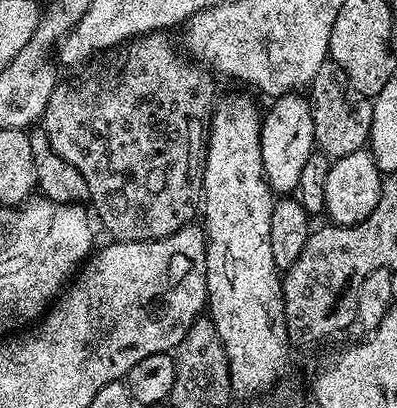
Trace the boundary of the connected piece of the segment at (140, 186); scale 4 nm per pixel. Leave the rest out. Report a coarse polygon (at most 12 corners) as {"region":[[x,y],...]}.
{"region":[[156,31],[41,127],[117,241],[196,220],[208,66]]}

